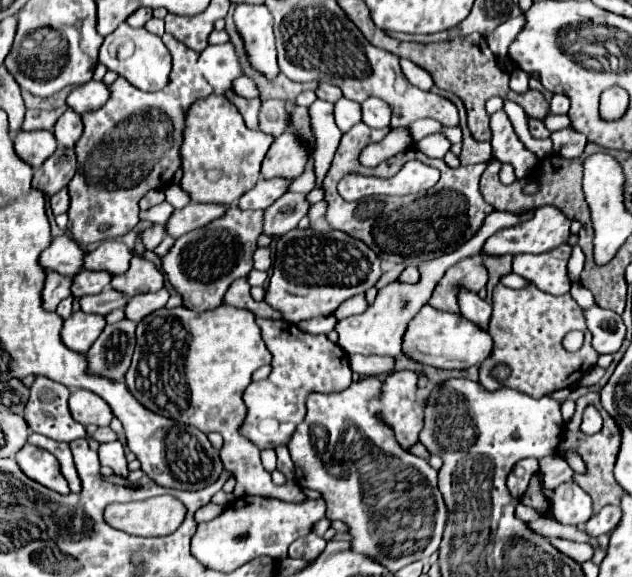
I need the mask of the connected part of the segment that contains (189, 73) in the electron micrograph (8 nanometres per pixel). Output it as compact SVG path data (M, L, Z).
M164 33L162 39L172 58L170 83L162 91L144 93L132 87L124 77L118 77L110 85L112 93L108 103L98 111L82 115L84 135L76 143L78 171L68 183L68 229L82 249L90 243L122 237L136 227L140 221L138 201L150 189L166 189L180 169L180 143L188 107L212 93L212 87L196 67L198 53L168 33Z

